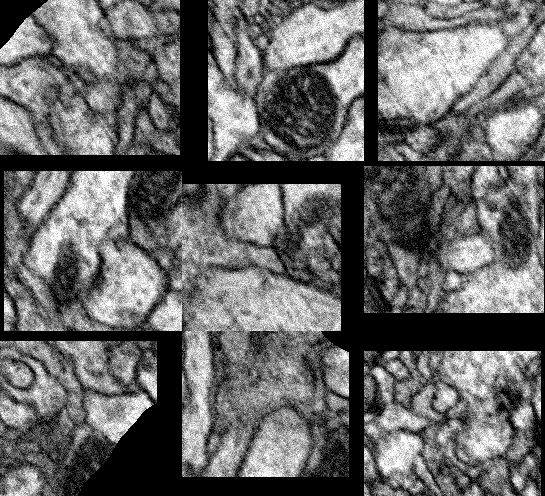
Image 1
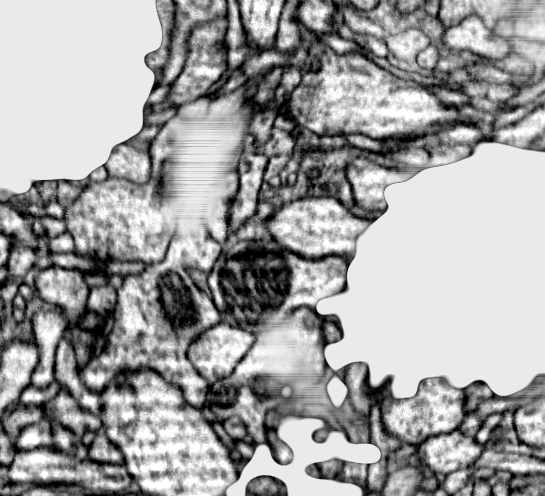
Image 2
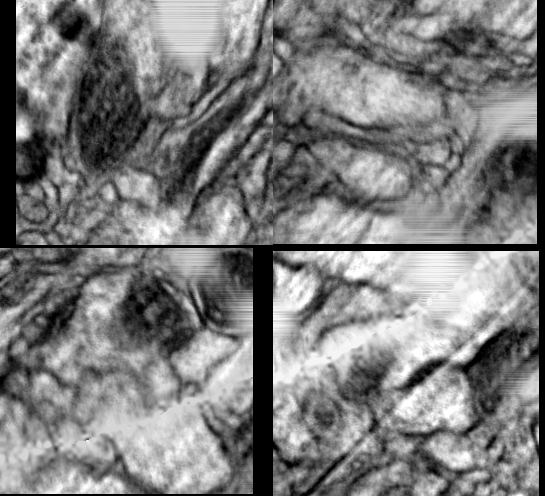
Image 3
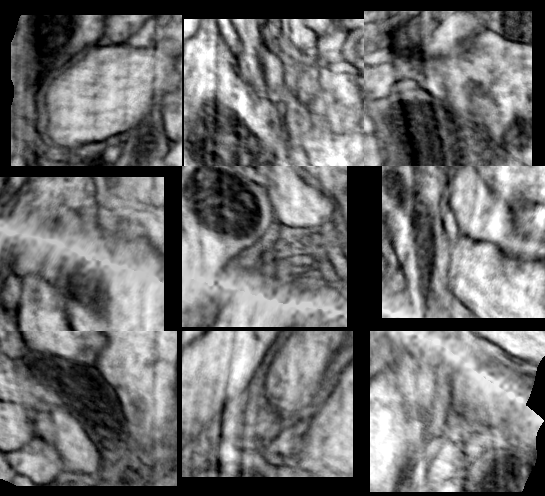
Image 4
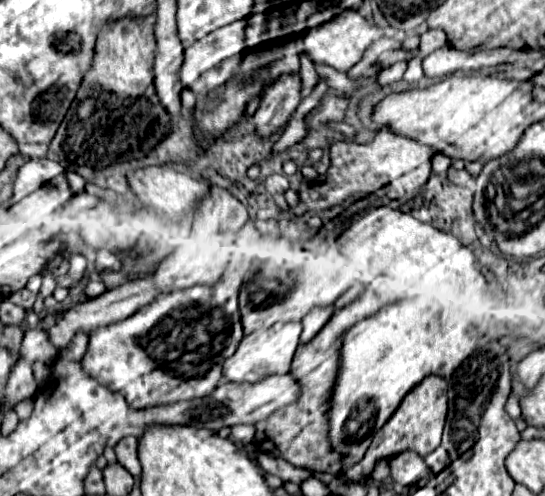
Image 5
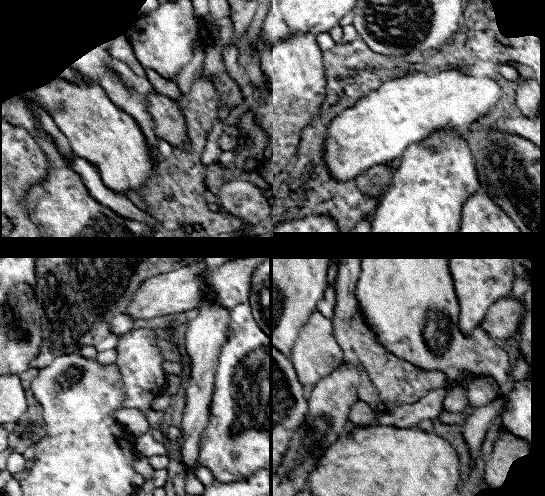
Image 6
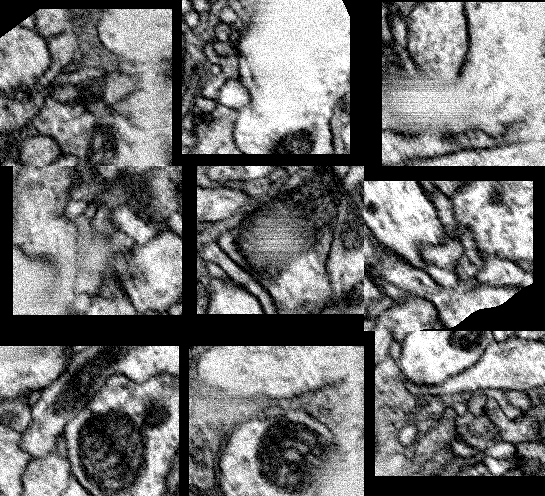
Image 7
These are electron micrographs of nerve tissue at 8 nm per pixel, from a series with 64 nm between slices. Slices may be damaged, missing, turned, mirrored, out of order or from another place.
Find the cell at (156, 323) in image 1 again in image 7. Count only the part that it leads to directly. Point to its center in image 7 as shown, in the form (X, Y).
(36, 152)

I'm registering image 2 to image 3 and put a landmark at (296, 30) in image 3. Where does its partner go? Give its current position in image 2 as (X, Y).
(331, 42)

